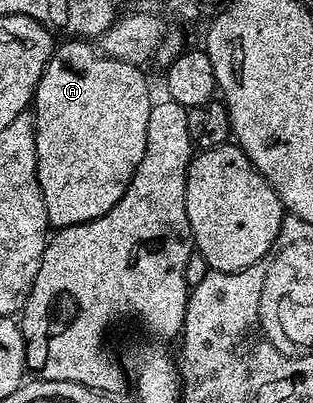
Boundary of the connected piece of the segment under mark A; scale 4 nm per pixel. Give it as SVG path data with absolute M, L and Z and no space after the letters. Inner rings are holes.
M88 41L64 42L68 43L62 44L61 47L59 44L53 50L52 59L46 65L46 69L36 86L36 97L34 100L34 118L36 121L36 176L42 189L42 197L46 205L49 224L56 229L94 221L98 217L110 213L110 209L114 209L114 205L118 205L118 201L122 201L122 197L126 193L126 189L130 185L130 181L134 177L134 173L138 169L142 157L146 153L146 125L150 125L150 113L152 112L152 104L154 102L154 96L148 92L148 79L140 72L143 70L137 64L112 59L97 50L93 44L92 48L88 44L91 42Z

